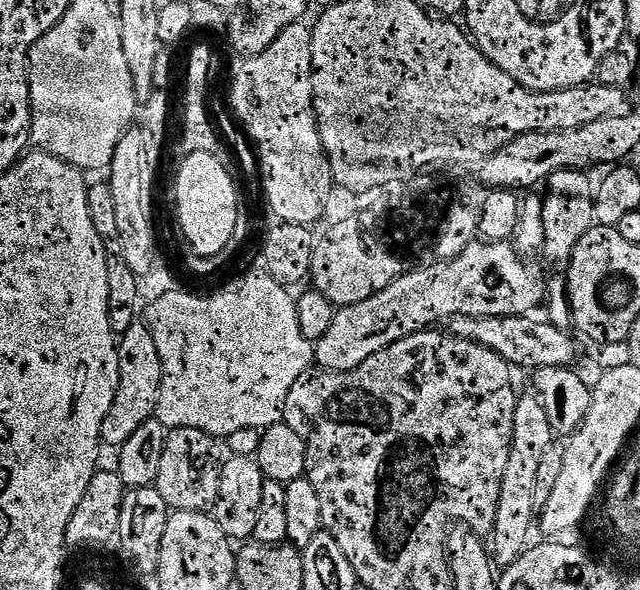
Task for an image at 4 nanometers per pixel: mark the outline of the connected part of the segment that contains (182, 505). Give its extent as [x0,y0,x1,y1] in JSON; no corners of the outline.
[154,429,225,513]

